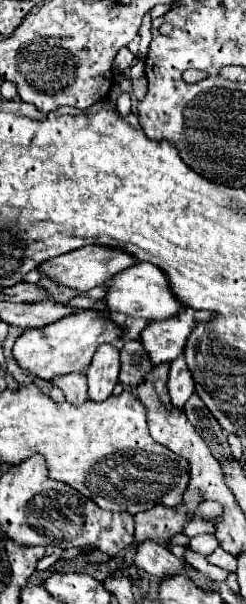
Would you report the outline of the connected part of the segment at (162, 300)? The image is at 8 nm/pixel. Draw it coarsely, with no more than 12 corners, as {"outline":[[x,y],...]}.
{"outline":[[147,261],[109,281],[111,311],[149,321],[185,305],[165,271]]}

